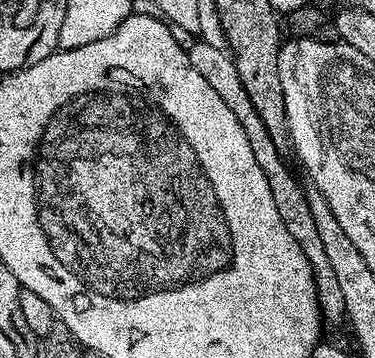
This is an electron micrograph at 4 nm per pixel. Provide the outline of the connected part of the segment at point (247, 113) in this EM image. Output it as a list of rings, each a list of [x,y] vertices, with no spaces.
[[[199,41],[195,46],[187,49],[189,59],[197,71],[201,71],[201,76],[207,80],[209,87],[225,99],[225,104],[229,106],[229,111],[237,115],[237,123],[245,127],[245,136],[249,139],[249,147],[253,147],[253,156],[257,158],[257,163],[261,163],[261,171],[265,171],[265,179],[269,183],[269,191],[273,191],[273,203],[277,203],[277,211],[281,211],[281,223],[285,223],[289,235],[297,239],[301,251],[305,251],[305,259],[309,259],[311,270],[315,272],[315,290],[319,296],[319,307],[321,317],[324,322],[331,325],[344,324],[347,312],[345,311],[345,299],[341,296],[341,287],[337,284],[337,275],[329,263],[329,258],[325,256],[325,246],[321,244],[321,235],[317,235],[317,223],[313,223],[313,211],[309,211],[309,203],[304,186],[299,186],[297,178],[291,174],[289,166],[283,162],[284,154],[275,146],[269,131],[265,131],[265,123],[261,123],[261,115],[253,107],[241,79],[237,75],[235,62],[226,48],[218,49],[215,45],[210,45],[207,41]]]

